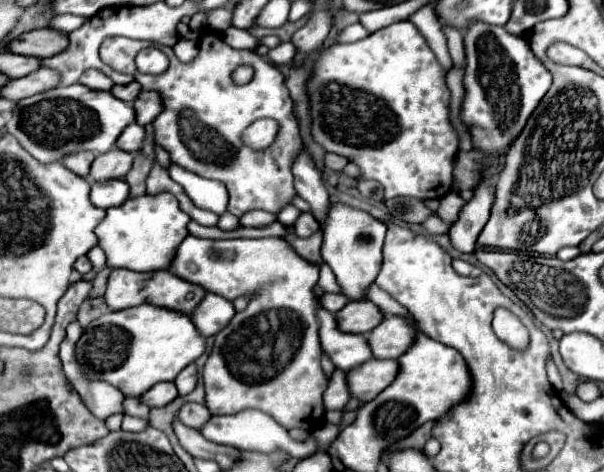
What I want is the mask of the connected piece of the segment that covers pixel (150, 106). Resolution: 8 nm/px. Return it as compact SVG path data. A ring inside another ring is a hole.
M144 90L136 102L134 102L134 108L138 110L138 124L140 126L146 126L150 124L152 120L156 120L156 116L162 112L162 96L154 90Z

